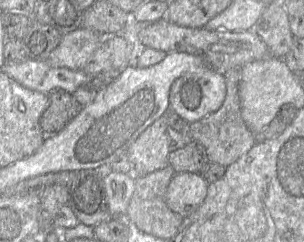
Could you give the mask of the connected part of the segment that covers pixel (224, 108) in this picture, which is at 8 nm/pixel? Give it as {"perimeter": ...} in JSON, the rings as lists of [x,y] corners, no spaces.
{"perimeter":[[[233,68],[224,74],[226,96],[222,106],[215,112],[188,125],[187,137],[202,144],[211,163],[228,167],[246,154],[256,143],[255,134],[241,116],[239,84],[240,68]]]}

